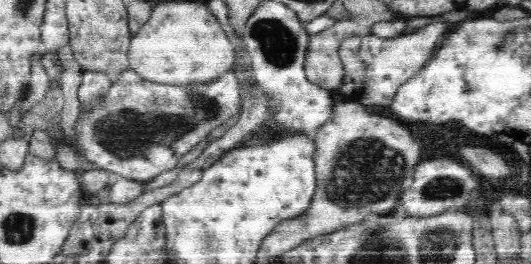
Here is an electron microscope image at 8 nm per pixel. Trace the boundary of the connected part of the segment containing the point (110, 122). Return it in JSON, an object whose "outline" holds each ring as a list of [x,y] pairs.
{"outline":[[[130,64],[120,70],[111,86],[103,94],[95,94],[89,102],[82,102],[79,119],[75,123],[75,144],[84,156],[99,169],[114,177],[125,177],[146,183],[163,172],[173,170],[181,156],[195,148],[213,128],[221,126],[241,110],[240,84],[237,73],[227,68],[225,74],[211,80],[197,80],[189,84],[165,84],[157,80],[145,80]]]}

